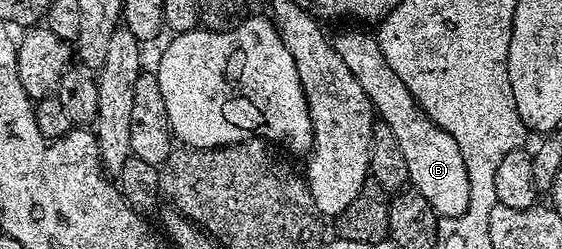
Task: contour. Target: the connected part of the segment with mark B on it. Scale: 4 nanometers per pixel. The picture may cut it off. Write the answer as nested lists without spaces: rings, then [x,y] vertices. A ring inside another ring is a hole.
[[[352,27],[349,31],[333,34],[331,40],[332,48],[338,53],[338,57],[342,57],[342,61],[346,61],[346,69],[350,69],[350,73],[354,73],[354,79],[358,81],[358,85],[362,85],[363,91],[370,98],[375,114],[381,122],[387,125],[389,136],[398,142],[402,157],[406,160],[411,188],[427,199],[439,218],[456,219],[461,216],[469,204],[470,187],[458,143],[421,110],[414,101],[413,95],[406,89],[406,85],[402,85],[402,77],[398,77],[394,73],[394,69],[390,69],[390,65],[386,65],[386,57],[382,57],[379,38],[373,32],[371,35],[368,31],[359,31],[358,28]]]

